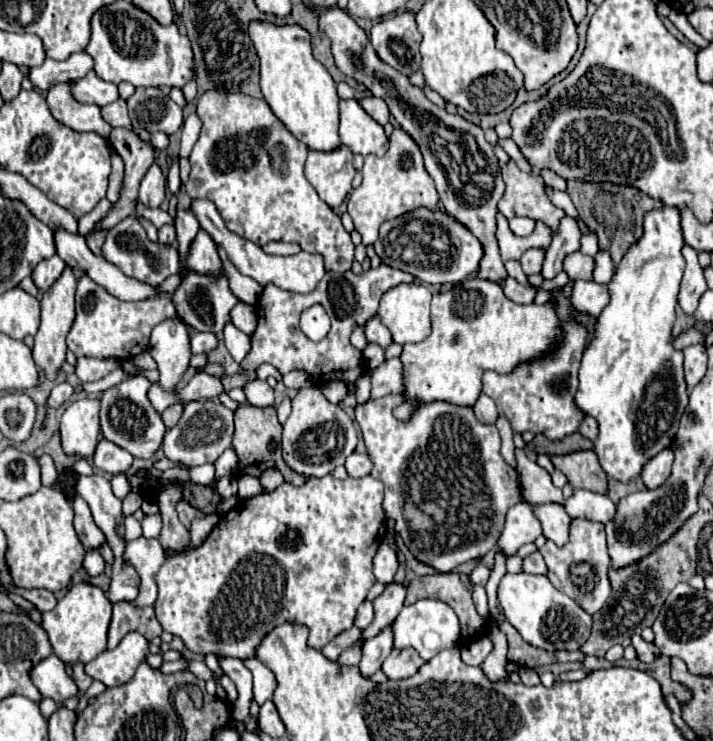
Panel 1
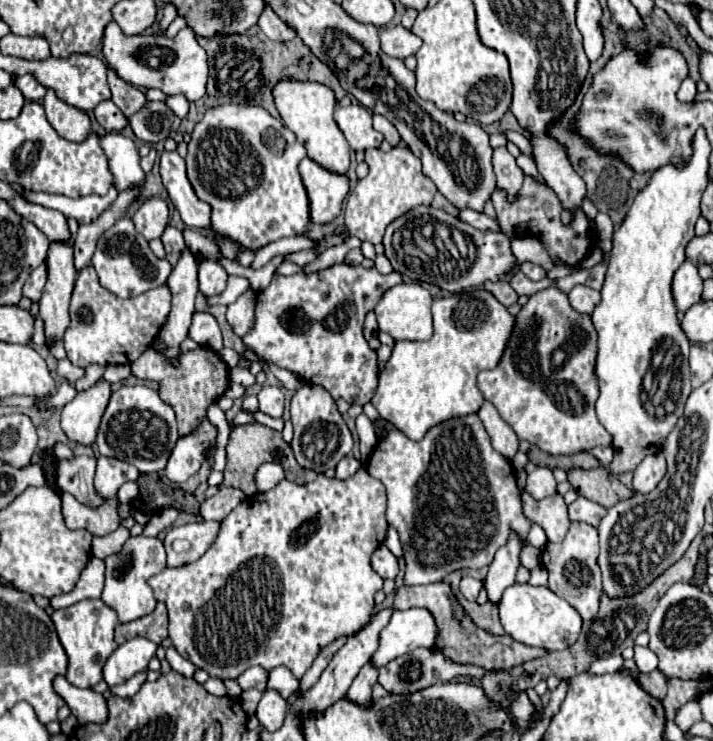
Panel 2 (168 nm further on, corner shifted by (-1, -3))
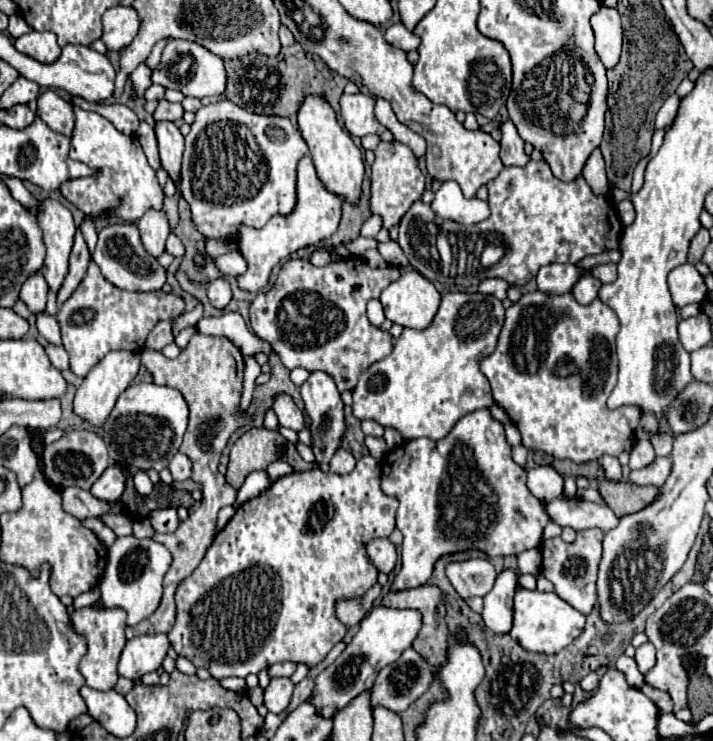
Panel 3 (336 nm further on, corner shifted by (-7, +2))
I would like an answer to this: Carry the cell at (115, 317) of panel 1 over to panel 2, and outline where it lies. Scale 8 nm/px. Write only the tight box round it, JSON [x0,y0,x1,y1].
[63,266,171,368]

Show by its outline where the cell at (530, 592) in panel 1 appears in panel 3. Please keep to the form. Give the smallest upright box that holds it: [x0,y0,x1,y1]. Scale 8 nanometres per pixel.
[511,589,585,655]

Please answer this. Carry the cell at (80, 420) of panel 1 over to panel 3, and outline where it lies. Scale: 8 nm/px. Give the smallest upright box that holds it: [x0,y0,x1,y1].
[73,351,141,427]

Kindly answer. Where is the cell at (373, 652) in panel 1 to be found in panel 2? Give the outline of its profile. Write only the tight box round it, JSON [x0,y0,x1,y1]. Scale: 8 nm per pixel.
[347,660,379,704]

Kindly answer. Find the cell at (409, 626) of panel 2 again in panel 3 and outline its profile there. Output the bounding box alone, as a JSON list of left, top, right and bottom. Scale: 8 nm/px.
[311,607,421,719]

